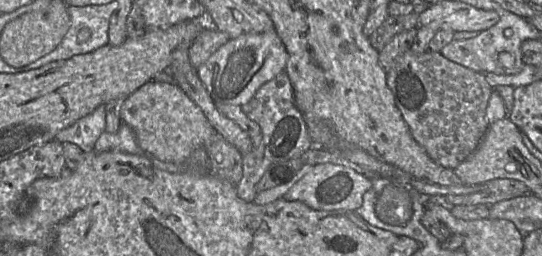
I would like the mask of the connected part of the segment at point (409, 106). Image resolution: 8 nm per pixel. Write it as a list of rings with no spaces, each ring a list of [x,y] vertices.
[[[411,50],[406,51],[396,58],[388,70],[387,85],[415,141],[433,161],[445,168],[454,170],[466,160],[476,150],[490,125],[486,110],[492,87],[486,81],[484,73],[450,61],[441,52],[428,50],[418,54]]]

